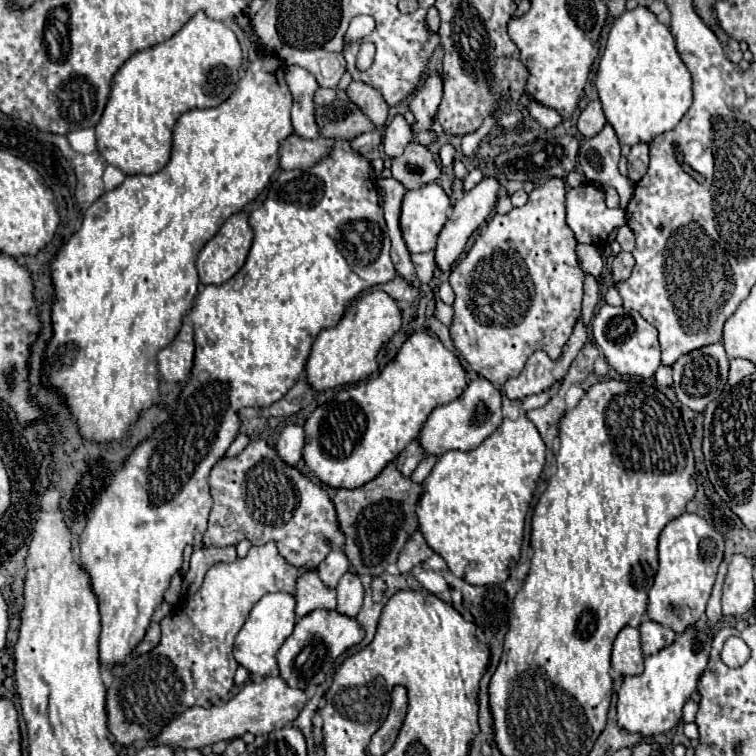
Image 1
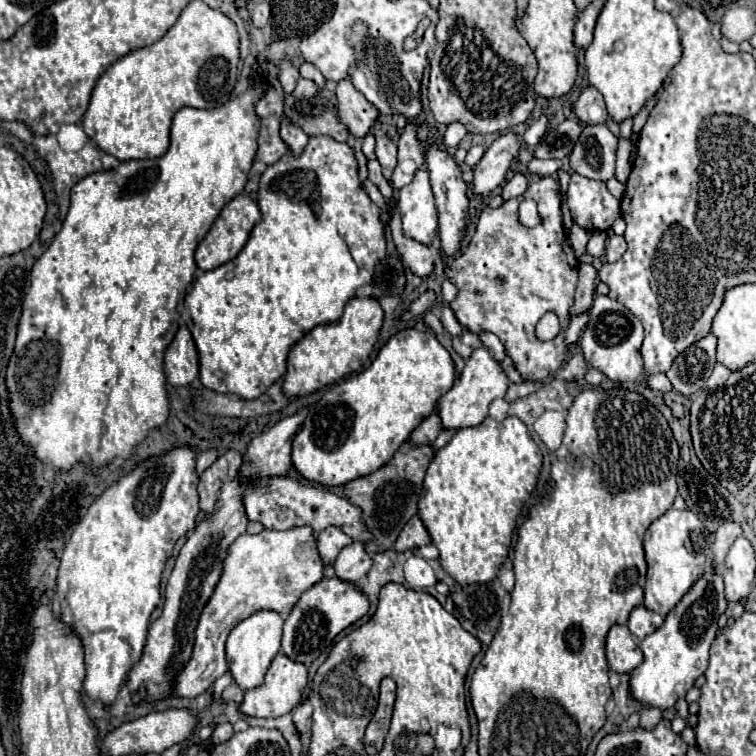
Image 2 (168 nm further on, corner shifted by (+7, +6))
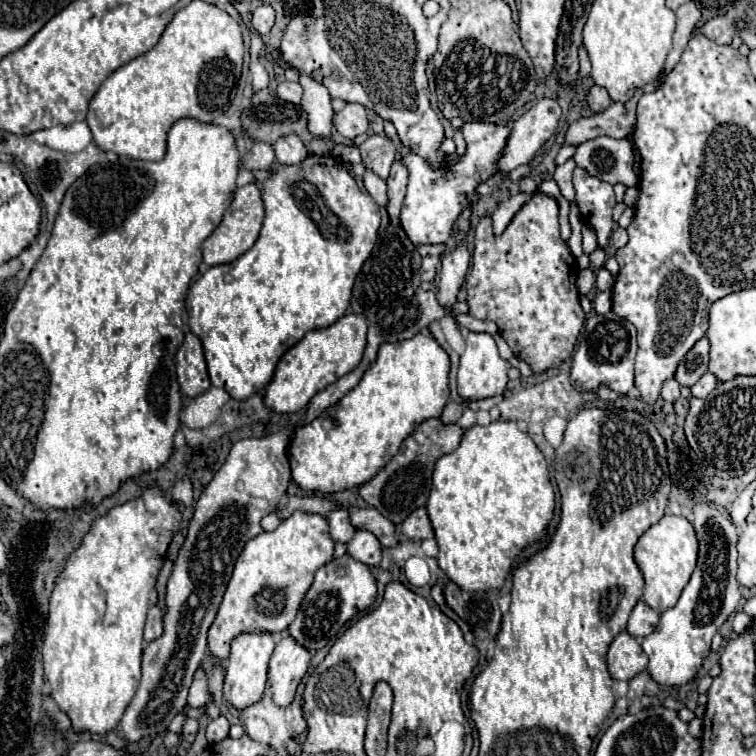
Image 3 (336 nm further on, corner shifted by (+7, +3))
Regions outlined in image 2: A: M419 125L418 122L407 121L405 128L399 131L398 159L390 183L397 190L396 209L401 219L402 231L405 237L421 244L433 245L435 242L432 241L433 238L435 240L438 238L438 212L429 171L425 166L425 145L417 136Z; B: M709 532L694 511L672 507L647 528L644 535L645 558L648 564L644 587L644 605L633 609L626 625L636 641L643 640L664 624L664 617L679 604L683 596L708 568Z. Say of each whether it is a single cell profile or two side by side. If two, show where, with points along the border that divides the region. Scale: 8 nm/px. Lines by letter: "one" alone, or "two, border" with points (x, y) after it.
A: two, border (424, 167), (412, 177), (410, 182), (397, 190)
B: two, border (644, 604), (648, 609), (664, 616)

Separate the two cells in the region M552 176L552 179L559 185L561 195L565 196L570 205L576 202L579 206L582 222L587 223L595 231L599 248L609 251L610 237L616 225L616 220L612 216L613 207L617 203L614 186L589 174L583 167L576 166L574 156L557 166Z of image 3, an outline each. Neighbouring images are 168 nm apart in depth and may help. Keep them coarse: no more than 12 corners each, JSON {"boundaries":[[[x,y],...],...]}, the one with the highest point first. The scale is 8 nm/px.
{"boundaries":[[[575,158],[557,166],[552,179],[570,205],[576,202],[572,182]],[[576,166],[582,222],[609,251],[614,186]]]}

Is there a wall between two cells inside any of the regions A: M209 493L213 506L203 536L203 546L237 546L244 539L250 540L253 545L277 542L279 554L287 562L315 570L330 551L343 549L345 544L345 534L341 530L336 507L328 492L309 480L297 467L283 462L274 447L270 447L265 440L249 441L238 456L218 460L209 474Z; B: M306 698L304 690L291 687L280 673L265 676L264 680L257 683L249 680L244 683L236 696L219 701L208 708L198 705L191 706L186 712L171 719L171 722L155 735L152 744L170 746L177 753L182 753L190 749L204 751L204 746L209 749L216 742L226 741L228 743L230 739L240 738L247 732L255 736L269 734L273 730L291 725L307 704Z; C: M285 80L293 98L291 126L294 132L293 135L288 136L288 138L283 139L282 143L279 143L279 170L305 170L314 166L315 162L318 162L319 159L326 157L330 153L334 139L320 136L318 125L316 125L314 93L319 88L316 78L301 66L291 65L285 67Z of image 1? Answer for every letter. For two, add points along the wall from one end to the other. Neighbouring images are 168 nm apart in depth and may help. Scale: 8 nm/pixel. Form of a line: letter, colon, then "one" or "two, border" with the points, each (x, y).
A: one
B: one
C: two, border (293, 135), (295, 134), (307, 140), (320, 136)

